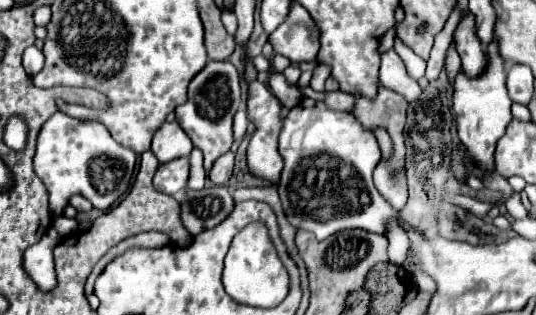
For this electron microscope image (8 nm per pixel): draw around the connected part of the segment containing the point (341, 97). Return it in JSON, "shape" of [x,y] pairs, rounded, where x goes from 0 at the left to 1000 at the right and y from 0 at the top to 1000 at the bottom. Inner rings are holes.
{"shape":[[[634,286],[612,292],[608,302],[606,333],[614,346],[653,356],[659,330],[659,305]]]}

